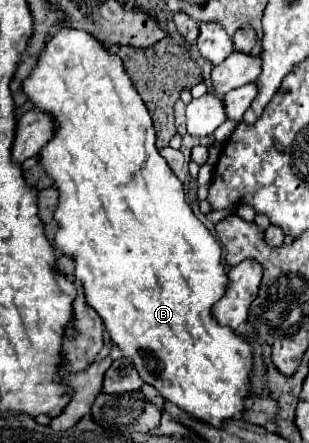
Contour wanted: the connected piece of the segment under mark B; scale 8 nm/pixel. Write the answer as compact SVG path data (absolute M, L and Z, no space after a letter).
M59 27L57 35L45 45L37 67L25 79L23 91L29 97L29 101L35 105L35 109L49 113L59 123L55 137L49 141L49 145L45 145L41 149L41 165L47 169L47 173L55 181L55 187L59 189L59 205L55 209L55 221L59 223L59 231L55 235L55 247L61 253L71 255L75 259L75 279L81 281L85 295L87 295L87 303L103 319L105 329L109 331L113 343L123 351L125 357L129 357L135 363L135 369L139 371L139 375L145 383L153 385L167 401L177 405L189 417L203 421L203 423L209 423L213 427L221 427L223 421L241 415L245 411L245 401L247 401L249 391L251 391L253 347L247 341L243 341L239 335L235 335L233 329L221 327L217 323L217 319L213 317L213 305L225 295L225 289L229 283L227 271L225 271L225 267L221 267L221 247L219 247L217 239L211 237L209 229L195 217L189 203L185 201L181 181L169 169L167 161L159 155L159 151L155 147L153 121L145 109L145 103L141 103L141 97L133 89L131 79L125 77L125 69L121 67L121 59L117 59L101 43L91 39L89 33L79 31L79 29Z

